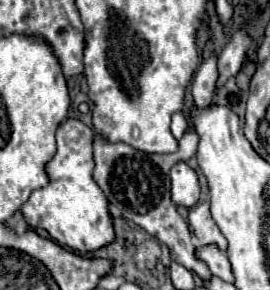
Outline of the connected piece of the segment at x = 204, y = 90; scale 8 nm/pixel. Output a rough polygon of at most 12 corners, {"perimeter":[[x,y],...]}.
{"perimeter":[[218,54],[206,58],[194,74],[194,104],[212,102],[218,82]]}

